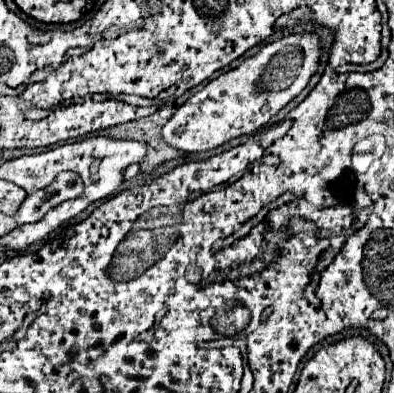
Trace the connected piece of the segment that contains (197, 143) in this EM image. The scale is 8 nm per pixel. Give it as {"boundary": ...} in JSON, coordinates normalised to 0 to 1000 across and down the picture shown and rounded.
{"boundary":[[[734,89],[678,109],[652,140],[536,201],[510,232],[475,252],[414,318],[409,354],[464,389],[505,389],[551,379],[596,349],[637,344],[774,226],[805,181],[805,160],[805,89]]]}

